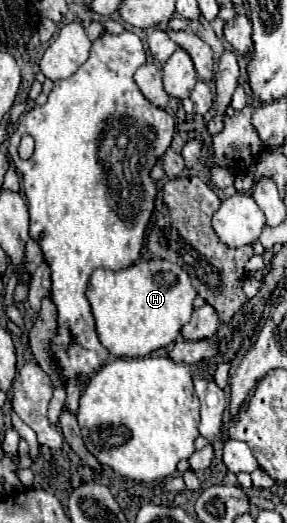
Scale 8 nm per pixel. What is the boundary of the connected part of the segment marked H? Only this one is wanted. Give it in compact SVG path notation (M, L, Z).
M146 260L118 272L98 268L90 278L86 296L102 346L118 358L138 358L166 348L176 340L180 328L192 316L196 290L192 288L190 276L178 264Z

